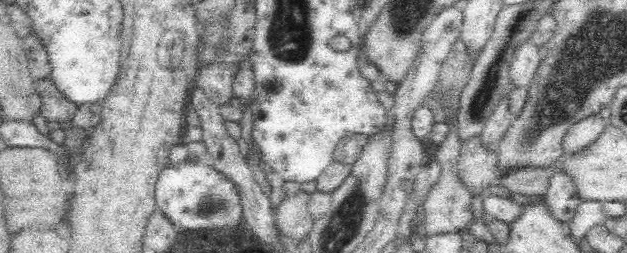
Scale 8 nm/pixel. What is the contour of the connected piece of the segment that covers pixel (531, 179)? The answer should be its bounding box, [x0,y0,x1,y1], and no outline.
[498,167,557,197]

